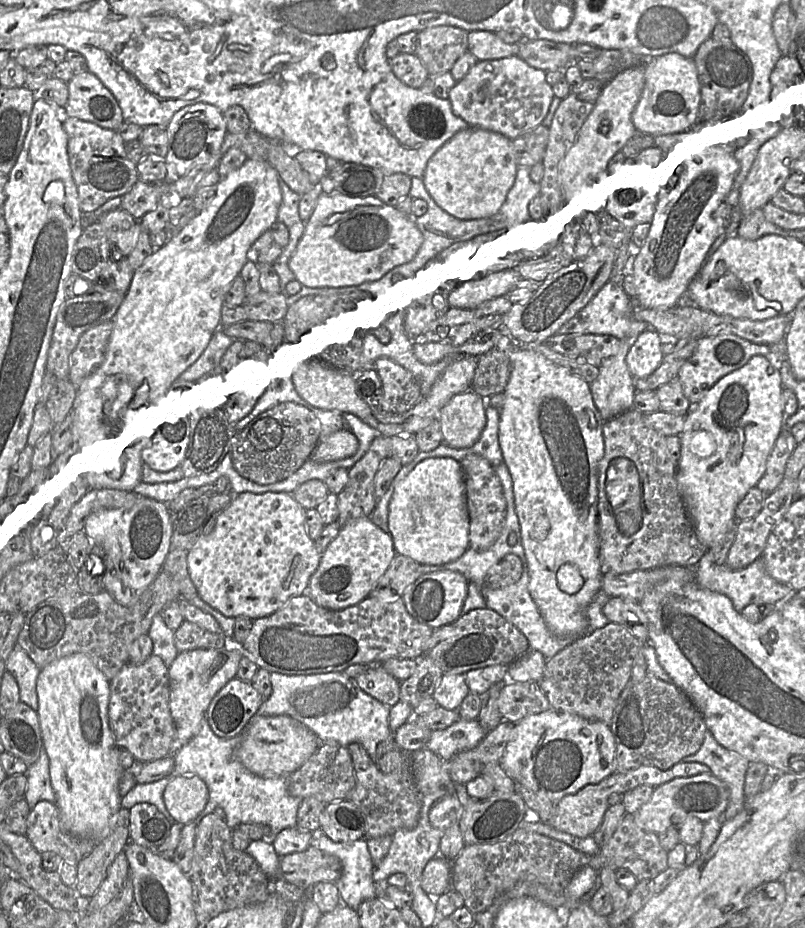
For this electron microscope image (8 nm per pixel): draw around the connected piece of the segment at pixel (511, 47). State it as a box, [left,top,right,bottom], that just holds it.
[468,30,519,61]

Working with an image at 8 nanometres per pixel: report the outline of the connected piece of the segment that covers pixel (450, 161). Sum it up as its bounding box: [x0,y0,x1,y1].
[422,126,516,221]

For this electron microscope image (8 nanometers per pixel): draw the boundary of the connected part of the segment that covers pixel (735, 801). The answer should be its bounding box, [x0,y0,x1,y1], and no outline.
[683,731,750,821]

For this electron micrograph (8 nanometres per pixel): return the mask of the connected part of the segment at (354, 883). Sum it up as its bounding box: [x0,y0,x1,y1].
[313,830,379,910]

